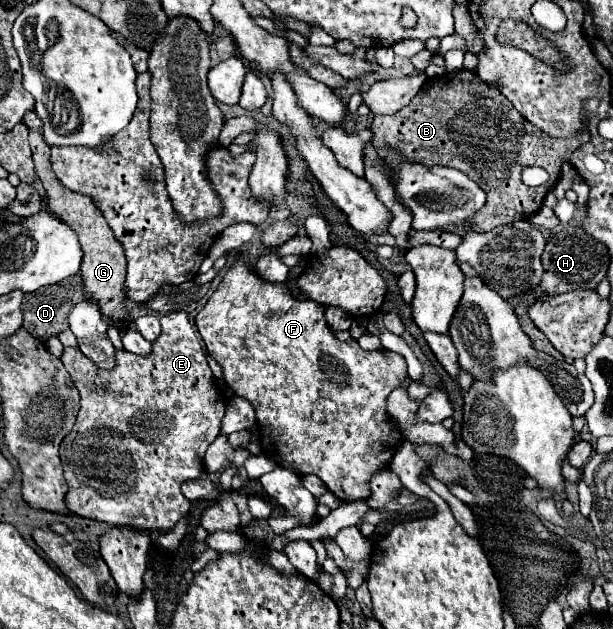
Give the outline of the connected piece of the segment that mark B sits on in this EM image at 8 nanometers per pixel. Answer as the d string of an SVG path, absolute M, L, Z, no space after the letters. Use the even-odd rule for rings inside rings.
M465 70L427 80L403 110L393 116L375 116L371 132L371 142L377 146L379 154L381 146L385 146L397 150L401 160L423 166L451 166L475 180L487 192L487 204L467 220L467 226L475 232L491 232L497 226L531 218L543 206L545 194L559 180L561 166L571 158L573 148L589 140L587 130L573 138L547 136L537 126L523 120L515 106L495 88L483 82L465 88ZM471 90L483 92L487 98L475 102L469 94ZM527 166L545 168L551 174L549 182L539 188L527 188L521 182L521 170Z

